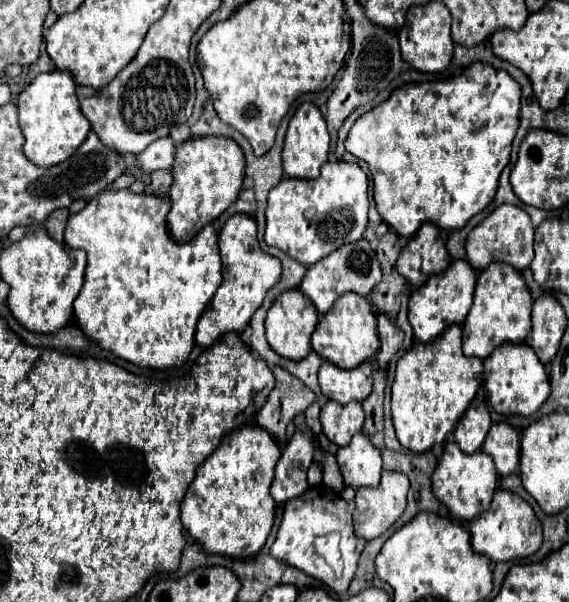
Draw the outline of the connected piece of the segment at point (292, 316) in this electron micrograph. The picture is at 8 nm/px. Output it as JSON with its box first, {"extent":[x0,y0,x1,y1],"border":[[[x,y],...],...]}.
{"extent":[265,289,319,361],"border":[[[297,289],[283,291],[273,301],[273,305],[267,313],[267,321],[265,321],[267,341],[275,353],[279,353],[287,359],[293,359],[293,361],[303,359],[311,351],[311,333],[315,331],[317,321],[319,321],[317,309],[313,307],[313,303],[309,303],[309,299],[305,299],[305,295],[301,295],[301,291],[297,291]]]}

